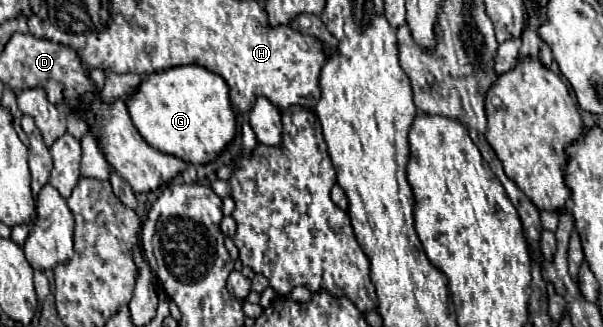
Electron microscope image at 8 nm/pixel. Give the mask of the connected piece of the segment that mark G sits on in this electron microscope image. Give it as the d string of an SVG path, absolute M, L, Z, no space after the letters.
M173 66L147 74L125 98L129 116L149 146L191 164L207 164L235 136L235 112L225 80L203 66Z

